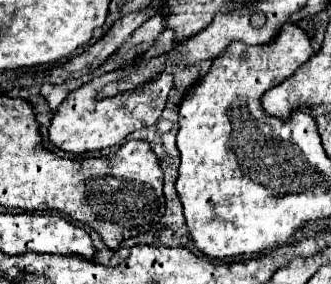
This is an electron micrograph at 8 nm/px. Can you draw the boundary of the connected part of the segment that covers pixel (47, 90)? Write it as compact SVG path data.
M81 77L81 79L65 81L65 83L61 83L61 85L49 85L49 83L45 83L45 85L41 87L41 95L47 99L51 111L55 111L55 109L61 105L61 101L63 101L73 89L77 89L77 87L83 85L83 83L85 83L83 77Z

